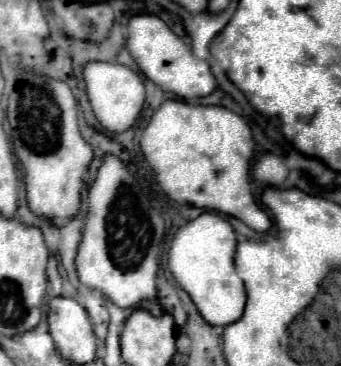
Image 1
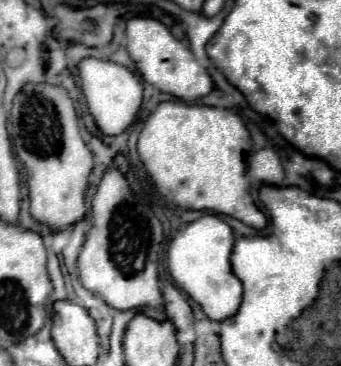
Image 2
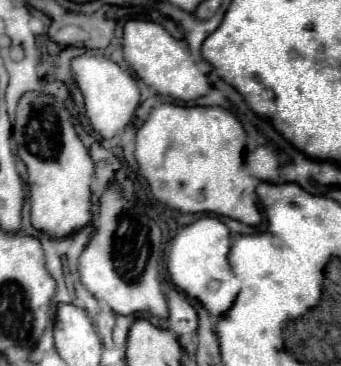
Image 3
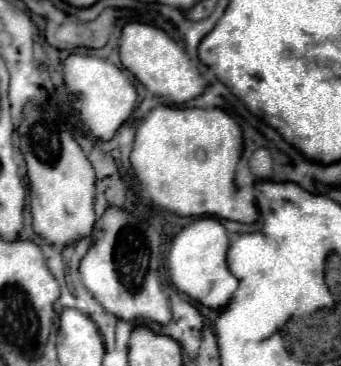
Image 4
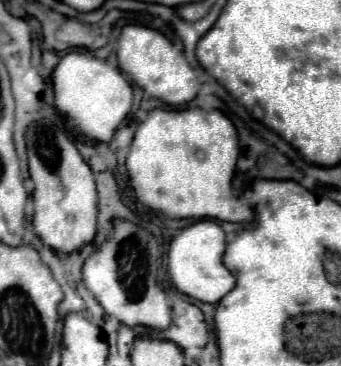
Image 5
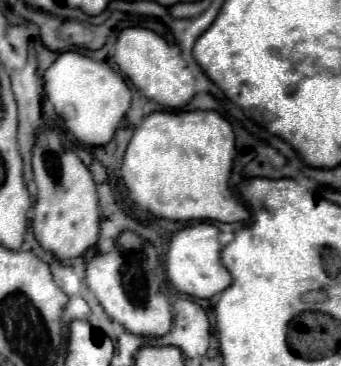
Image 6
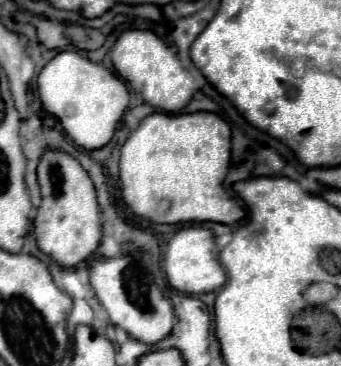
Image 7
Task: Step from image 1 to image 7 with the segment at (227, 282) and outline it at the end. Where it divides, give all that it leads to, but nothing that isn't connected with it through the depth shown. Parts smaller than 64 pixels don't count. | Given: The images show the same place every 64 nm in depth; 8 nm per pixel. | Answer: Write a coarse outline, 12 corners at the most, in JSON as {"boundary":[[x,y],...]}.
{"boundary":[[178,230],[164,270],[184,294],[208,294],[226,284],[214,252],[214,232]]}

